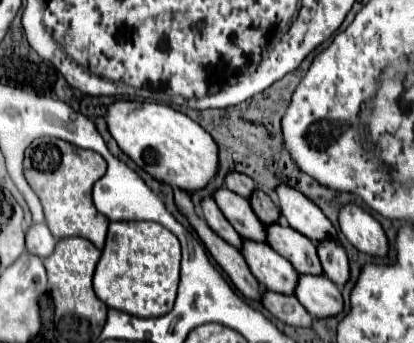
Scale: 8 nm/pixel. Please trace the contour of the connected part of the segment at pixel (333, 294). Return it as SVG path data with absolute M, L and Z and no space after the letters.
M300 275L296 299L318 319L334 317L344 309L342 293L324 275Z

